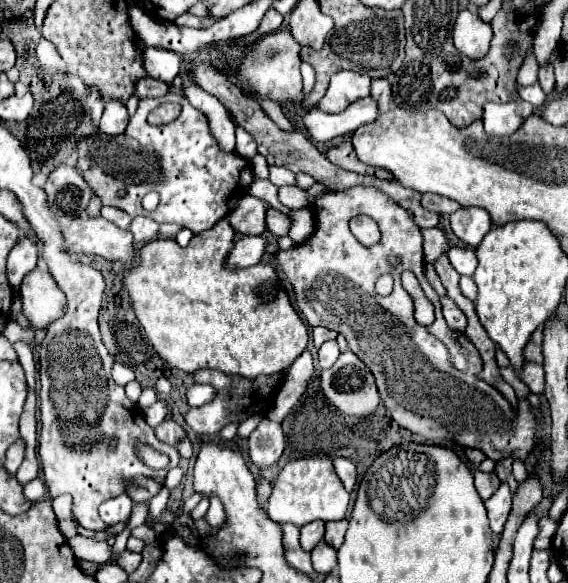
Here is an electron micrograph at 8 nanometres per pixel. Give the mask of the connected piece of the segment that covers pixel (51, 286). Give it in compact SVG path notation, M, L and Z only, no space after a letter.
M36 269L32 275L26 275L20 287L20 297L22 313L34 329L46 329L64 315L66 295L58 289L50 273Z

